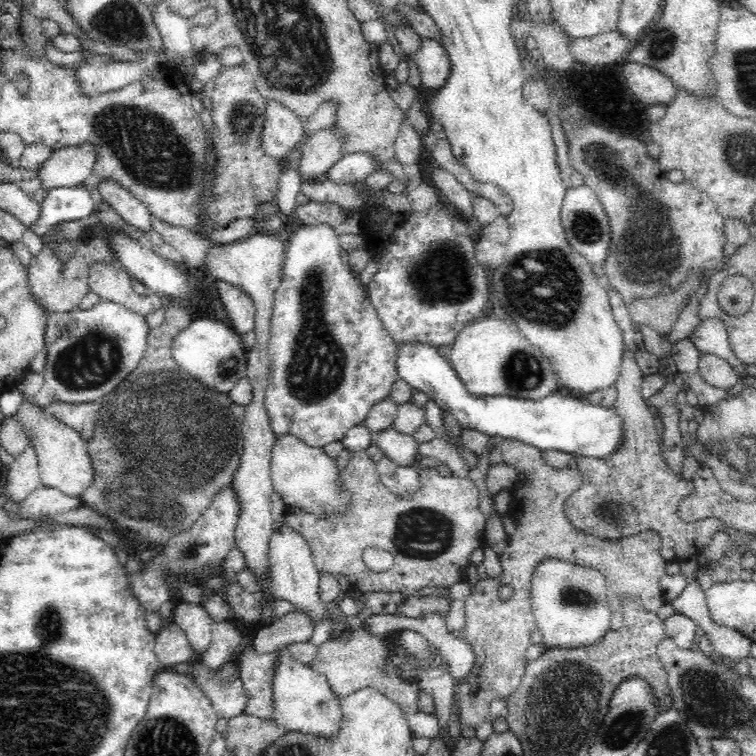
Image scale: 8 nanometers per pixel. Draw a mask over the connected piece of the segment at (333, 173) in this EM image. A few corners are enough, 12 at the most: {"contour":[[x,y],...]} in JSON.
{"contour":[[346,154],[322,180],[358,184],[382,170],[376,156]]}

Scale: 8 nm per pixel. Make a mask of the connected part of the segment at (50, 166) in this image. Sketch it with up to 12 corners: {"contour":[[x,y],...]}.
{"contour":[[92,144],[52,152],[36,170],[42,190],[90,182]]}

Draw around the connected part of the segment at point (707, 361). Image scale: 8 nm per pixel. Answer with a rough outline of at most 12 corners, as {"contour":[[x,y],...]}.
{"contour":[[700,354],[706,384],[732,390],[742,378],[730,362]]}

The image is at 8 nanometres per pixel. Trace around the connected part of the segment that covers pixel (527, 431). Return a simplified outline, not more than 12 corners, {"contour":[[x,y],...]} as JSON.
{"contour":[[398,346],[398,376],[464,430],[604,460],[622,416],[560,392],[468,394],[434,346]]}

